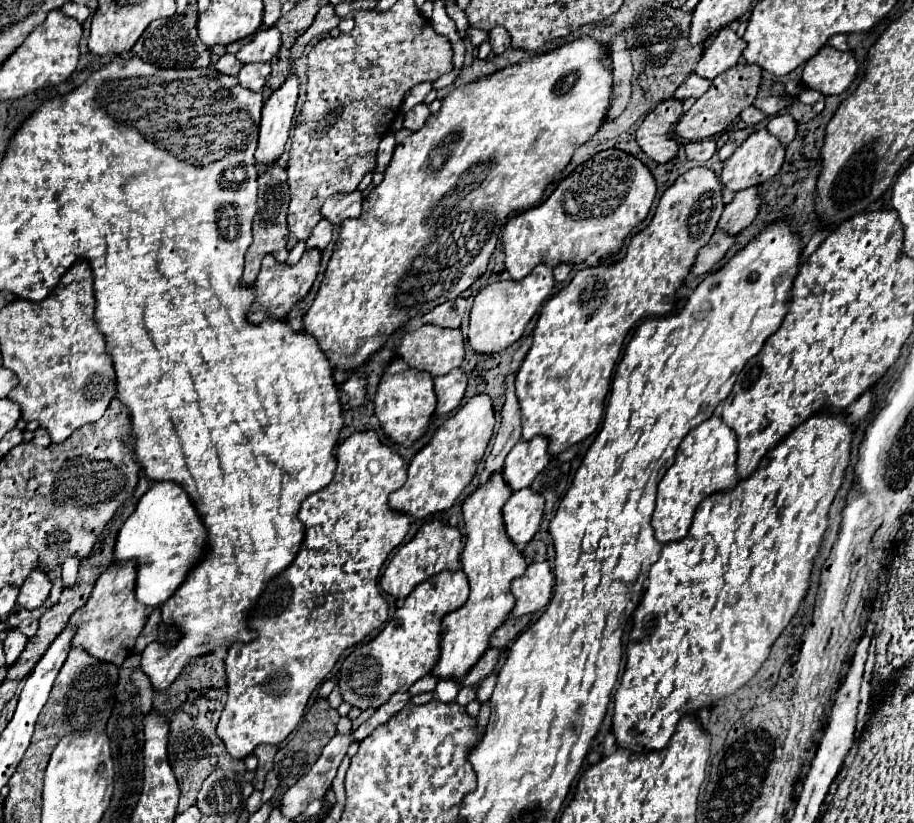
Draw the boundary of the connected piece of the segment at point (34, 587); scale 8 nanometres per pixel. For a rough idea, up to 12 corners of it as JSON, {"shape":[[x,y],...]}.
{"shape":[[35,569],[21,585],[17,605],[37,609],[51,591],[45,569]]}

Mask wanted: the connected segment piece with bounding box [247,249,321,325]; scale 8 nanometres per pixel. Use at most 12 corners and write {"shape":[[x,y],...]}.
{"shape":[[307,249],[293,267],[263,259],[249,323],[285,321],[319,273]]}

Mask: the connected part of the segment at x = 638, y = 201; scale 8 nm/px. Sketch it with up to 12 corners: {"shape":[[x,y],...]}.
{"shape":[[597,153],[507,221],[507,273],[599,263],[645,221],[651,171]]}

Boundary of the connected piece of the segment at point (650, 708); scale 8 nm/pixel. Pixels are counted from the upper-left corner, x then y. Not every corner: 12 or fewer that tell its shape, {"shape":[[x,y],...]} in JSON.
{"shape":[[809,417],[663,545],[613,735],[665,749],[797,615],[849,465]]}

